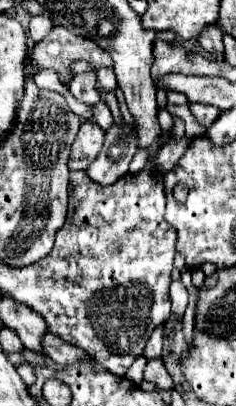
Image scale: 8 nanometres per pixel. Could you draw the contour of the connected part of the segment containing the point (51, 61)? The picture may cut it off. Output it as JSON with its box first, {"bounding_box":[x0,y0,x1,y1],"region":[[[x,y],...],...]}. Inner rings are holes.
{"bounding_box":[30,26,110,84],"region":[[[54,26],[54,30],[34,46],[30,60],[36,70],[52,68],[54,72],[58,72],[60,80],[66,84],[70,80],[68,68],[72,62],[86,60],[94,68],[100,68],[110,64],[110,54],[106,54],[106,50],[102,50],[92,40],[74,36],[70,30],[62,26]]]}

